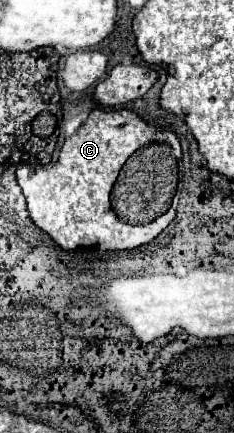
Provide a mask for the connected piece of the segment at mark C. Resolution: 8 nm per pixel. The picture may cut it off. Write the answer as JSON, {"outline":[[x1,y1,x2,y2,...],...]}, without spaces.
{"outline":[[93,109,79,131,65,139,55,165,47,169,17,169,17,181,27,199,31,221,65,251,77,251,79,247,125,251,153,241,175,217,175,205,163,213,149,205,145,215,141,215,141,223,125,223,115,215,109,203,111,187,123,163,139,147,151,143,153,133,155,129,141,121,133,111]]}

